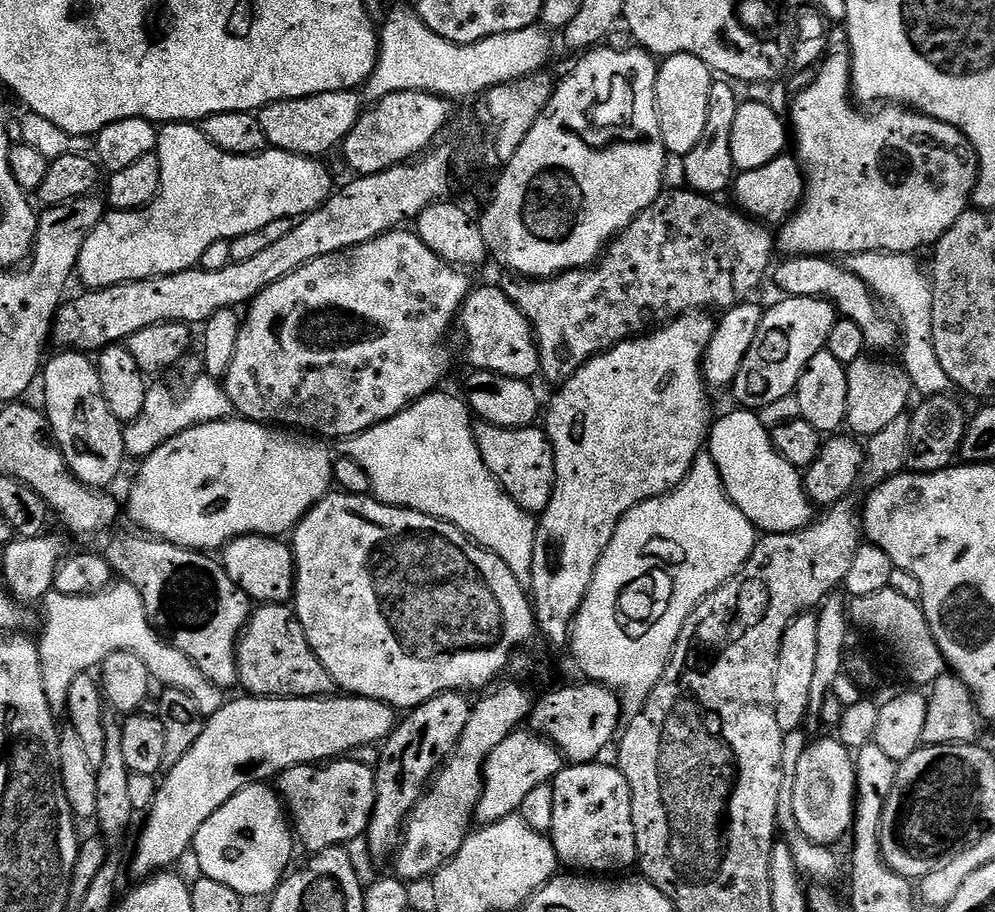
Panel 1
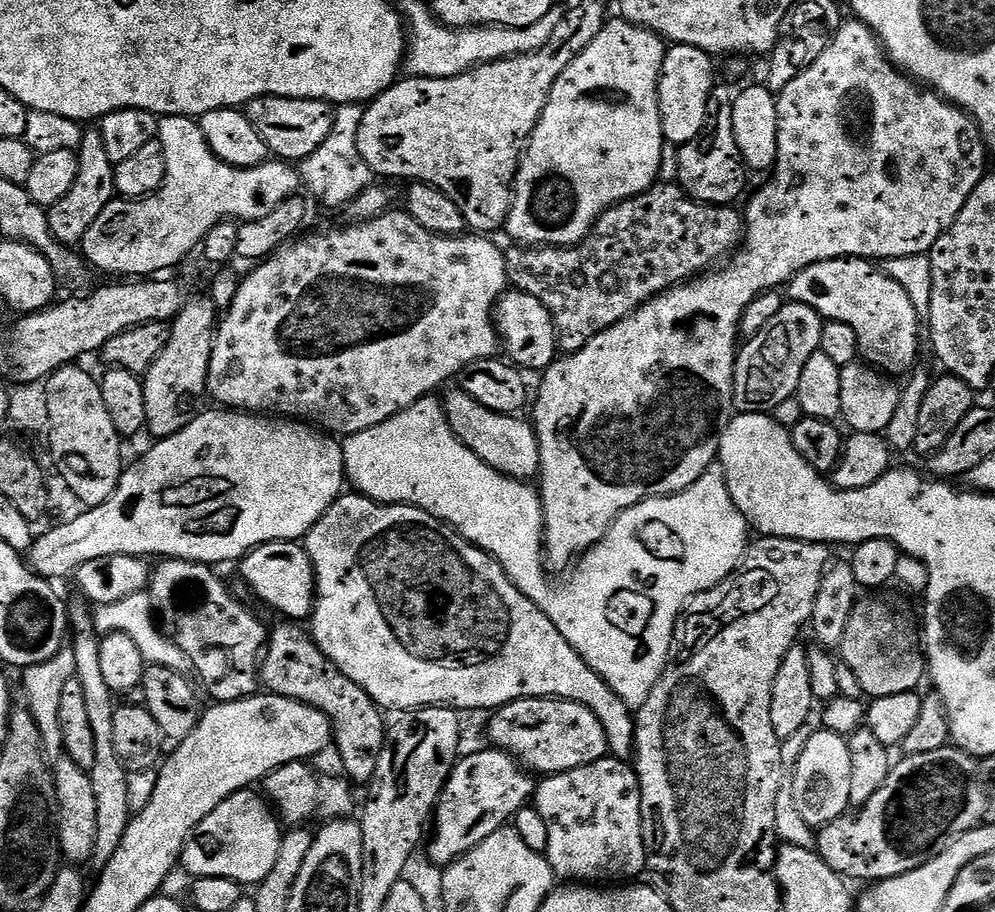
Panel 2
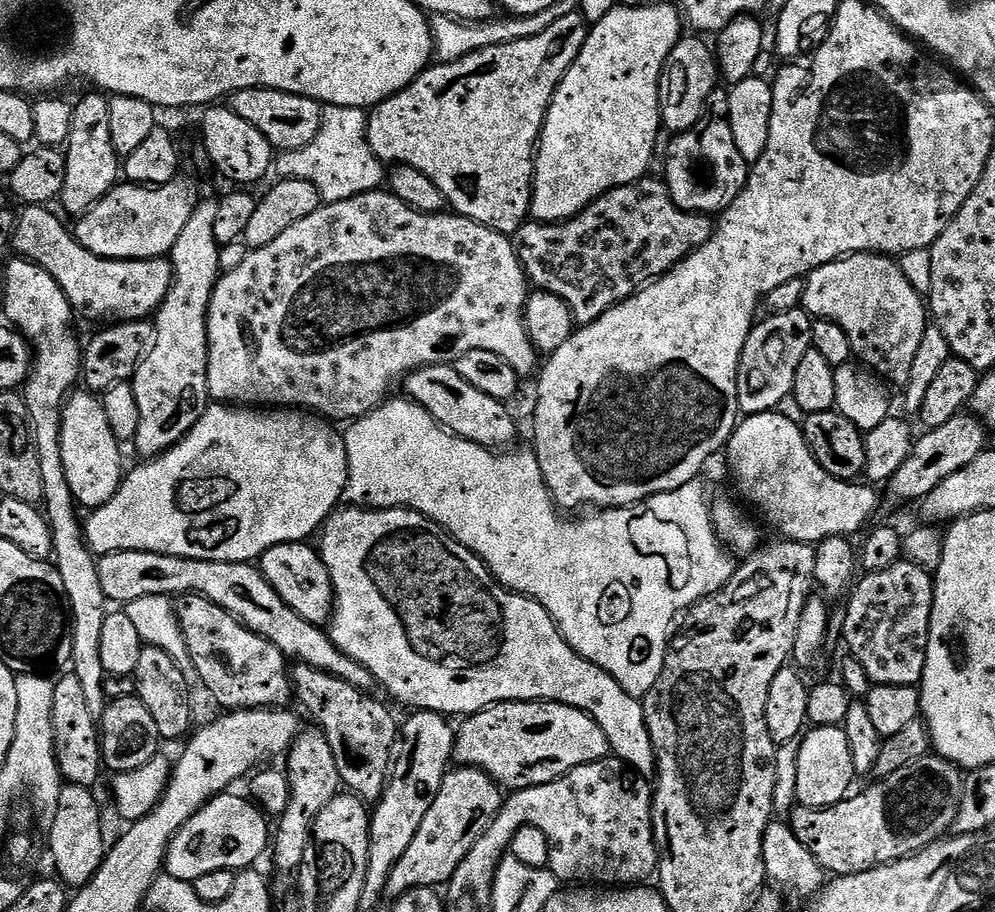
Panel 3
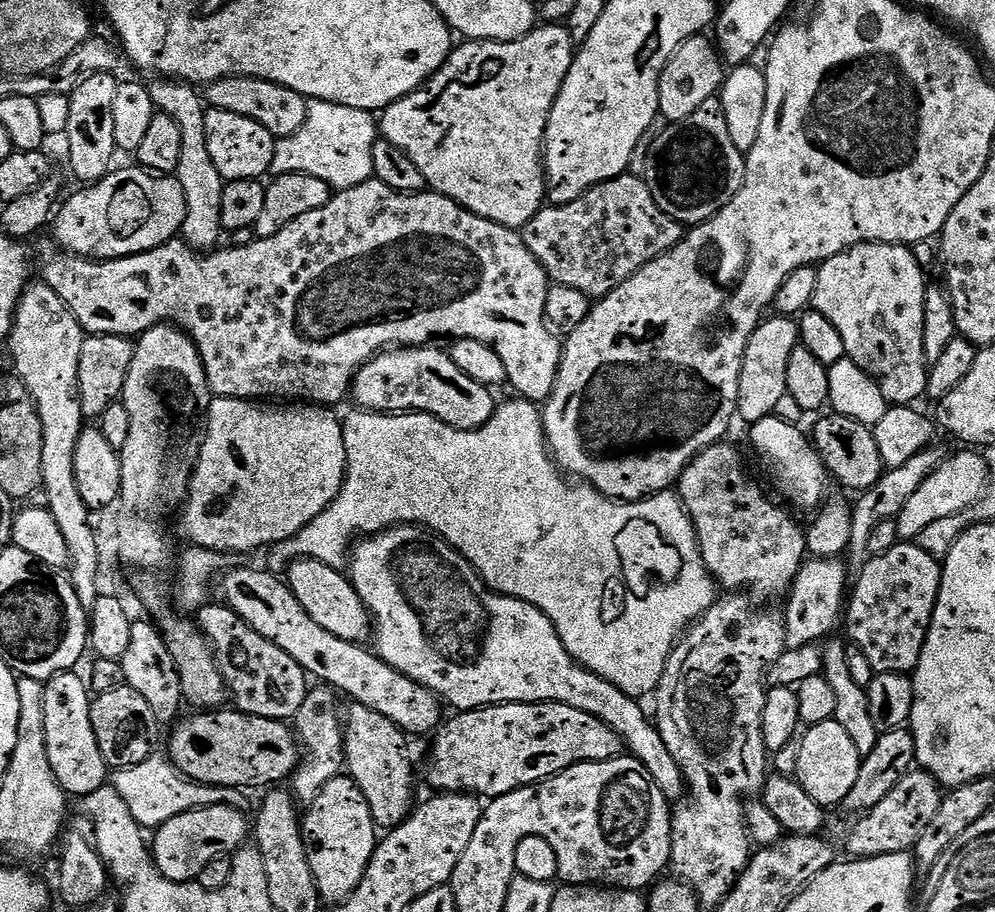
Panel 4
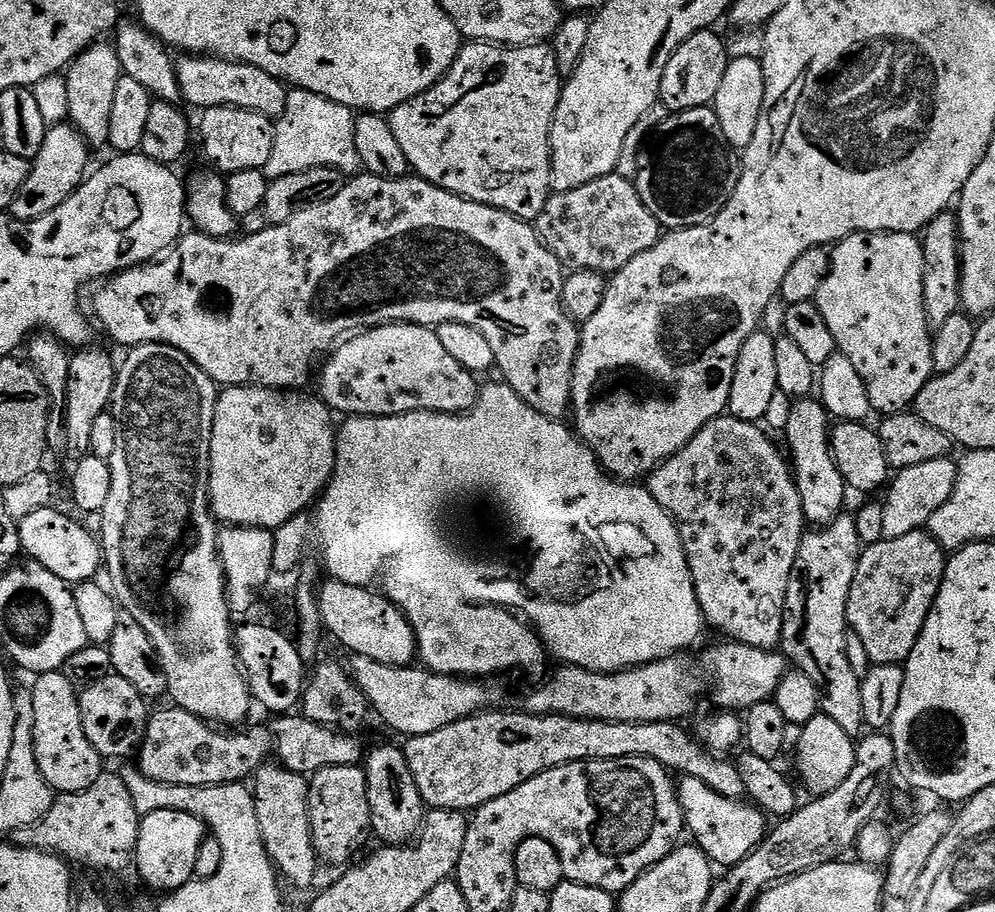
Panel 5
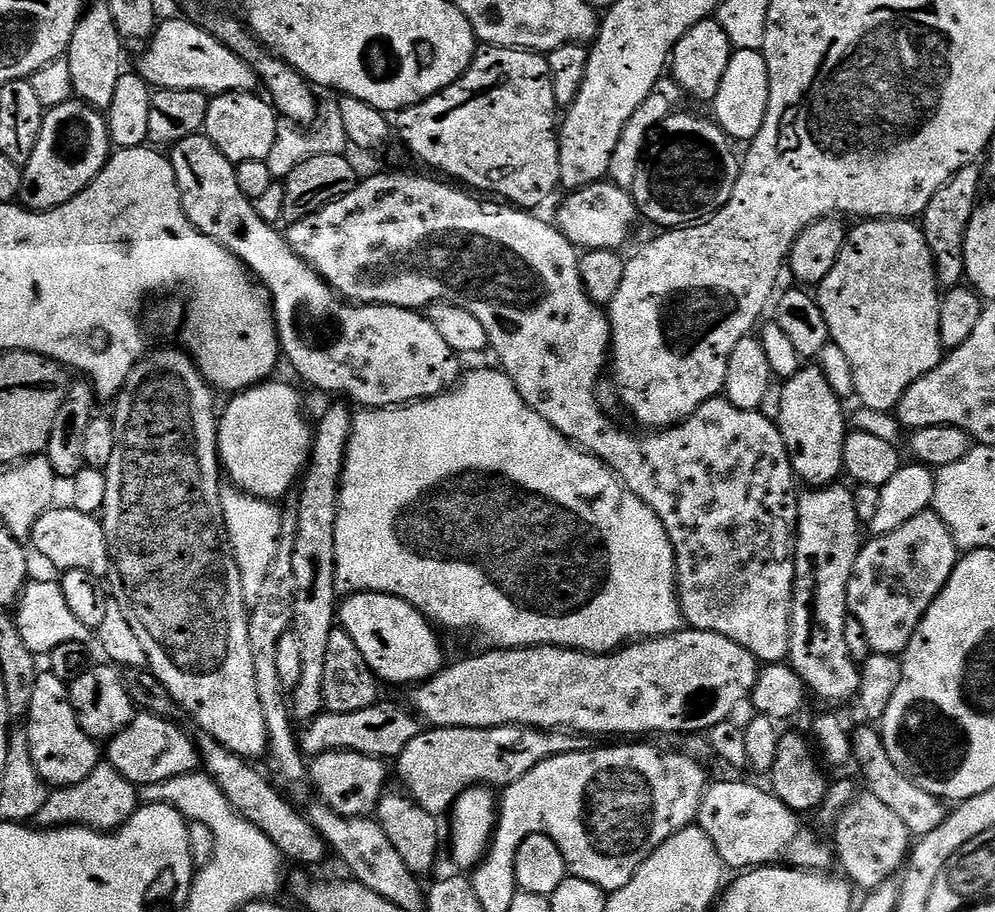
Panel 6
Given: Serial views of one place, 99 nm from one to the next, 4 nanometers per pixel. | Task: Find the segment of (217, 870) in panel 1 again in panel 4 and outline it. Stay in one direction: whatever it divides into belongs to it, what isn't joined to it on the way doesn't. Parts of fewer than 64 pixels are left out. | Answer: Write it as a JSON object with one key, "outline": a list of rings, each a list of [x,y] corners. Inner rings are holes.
{"outline":[[[228,804],[210,805],[194,808],[192,811],[170,818],[164,825],[155,829],[150,840],[150,851],[156,862],[156,869],[168,882],[192,882],[202,874],[210,862],[220,856],[231,857],[245,847],[250,836],[250,820],[238,808]]]}

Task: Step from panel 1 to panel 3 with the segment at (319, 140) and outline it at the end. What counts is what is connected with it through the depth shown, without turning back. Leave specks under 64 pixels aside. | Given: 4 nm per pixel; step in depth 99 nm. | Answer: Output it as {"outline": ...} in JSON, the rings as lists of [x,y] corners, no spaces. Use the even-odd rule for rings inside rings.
{"outline":[[[273,88],[238,90],[230,97],[230,107],[234,114],[238,114],[238,118],[246,118],[254,130],[262,130],[273,149],[281,153],[304,148],[314,140],[318,134],[322,111],[322,105],[317,100]]]}

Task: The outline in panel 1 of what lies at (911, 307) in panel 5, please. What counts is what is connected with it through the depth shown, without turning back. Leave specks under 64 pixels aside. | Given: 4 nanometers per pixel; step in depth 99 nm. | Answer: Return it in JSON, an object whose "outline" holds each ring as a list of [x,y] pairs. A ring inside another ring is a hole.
{"outline":[[[794,256],[781,259],[781,261],[781,264],[779,261],[775,265],[774,276],[776,272],[776,284],[784,291],[781,293],[785,297],[810,298],[815,296],[828,300],[836,307],[837,313],[843,319],[858,322],[859,328],[862,329],[864,343],[873,353],[888,354],[884,352],[890,351],[895,344],[897,347],[901,343],[899,323],[889,315],[885,305],[876,299],[876,295],[868,289],[866,282],[862,282],[860,276],[849,272],[843,263],[833,262],[822,256]]]}

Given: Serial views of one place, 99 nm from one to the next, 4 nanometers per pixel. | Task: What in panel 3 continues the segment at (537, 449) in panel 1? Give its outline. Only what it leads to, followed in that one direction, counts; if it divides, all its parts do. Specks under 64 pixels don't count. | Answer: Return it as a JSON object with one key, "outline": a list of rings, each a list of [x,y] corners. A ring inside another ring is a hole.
{"outline":[[[451,363],[426,364],[416,372],[410,372],[402,381],[403,395],[422,406],[454,436],[460,436],[483,448],[504,450],[516,436],[516,420],[508,413],[509,405],[502,400],[482,394],[482,390],[470,386]]]}

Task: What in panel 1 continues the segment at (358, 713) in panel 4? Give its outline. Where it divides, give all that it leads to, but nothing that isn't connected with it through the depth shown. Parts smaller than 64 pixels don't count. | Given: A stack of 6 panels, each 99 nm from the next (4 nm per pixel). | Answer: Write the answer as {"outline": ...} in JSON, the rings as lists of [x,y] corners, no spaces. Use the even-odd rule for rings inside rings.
{"outline":[[[260,604],[253,611],[236,645],[236,661],[239,687],[249,696],[326,696],[334,688],[326,666],[314,654],[306,630],[298,622],[295,607],[288,604]]]}

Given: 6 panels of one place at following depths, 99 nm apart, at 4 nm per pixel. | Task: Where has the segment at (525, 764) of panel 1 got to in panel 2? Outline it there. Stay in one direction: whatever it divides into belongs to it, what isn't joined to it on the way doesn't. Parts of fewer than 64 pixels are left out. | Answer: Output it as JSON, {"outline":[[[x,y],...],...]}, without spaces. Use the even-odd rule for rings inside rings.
{"outline":[[[487,746],[481,752],[461,755],[440,795],[434,813],[436,833],[427,841],[428,856],[439,866],[455,864],[478,842],[490,838],[494,830],[505,827],[533,799],[534,780],[516,757]]]}

